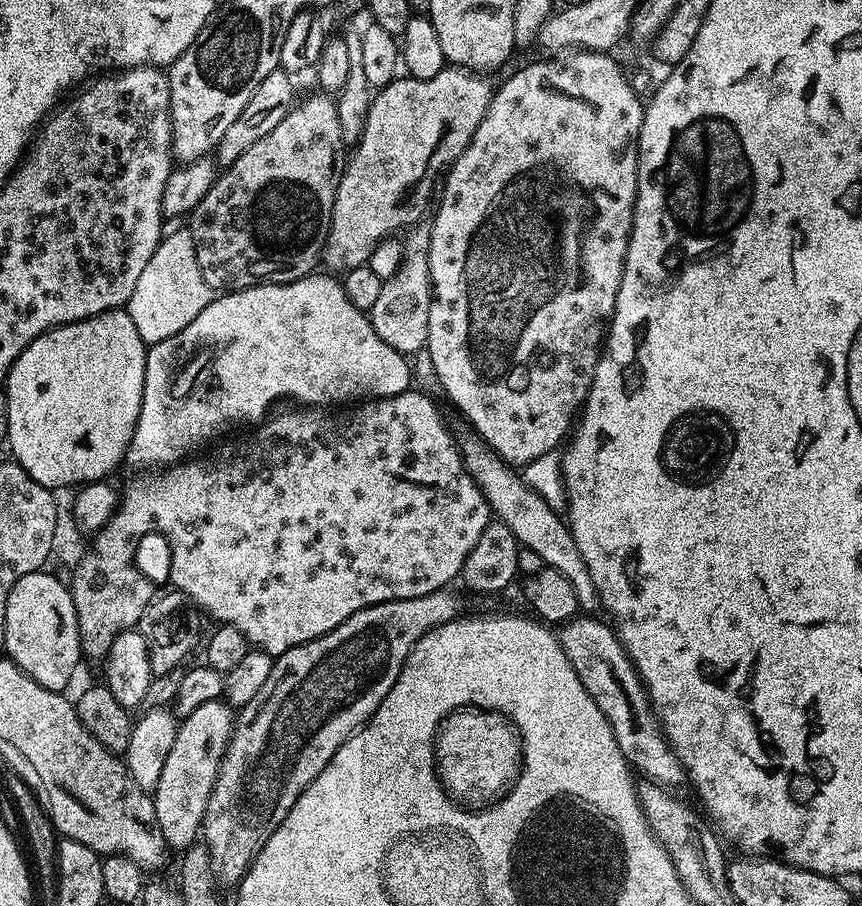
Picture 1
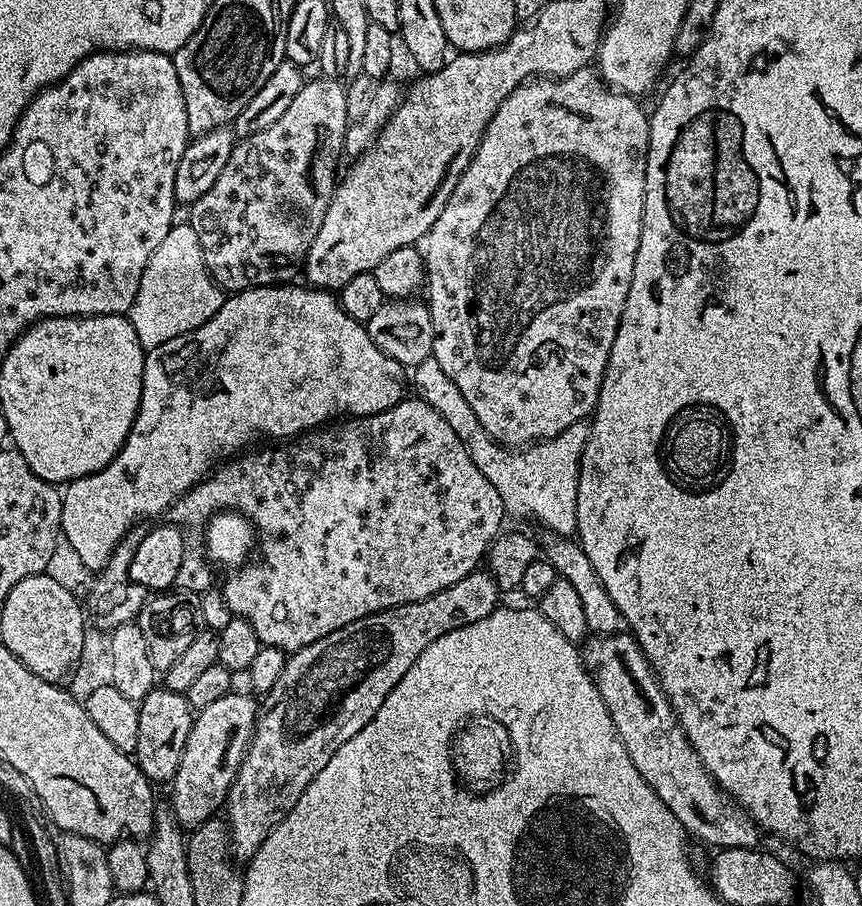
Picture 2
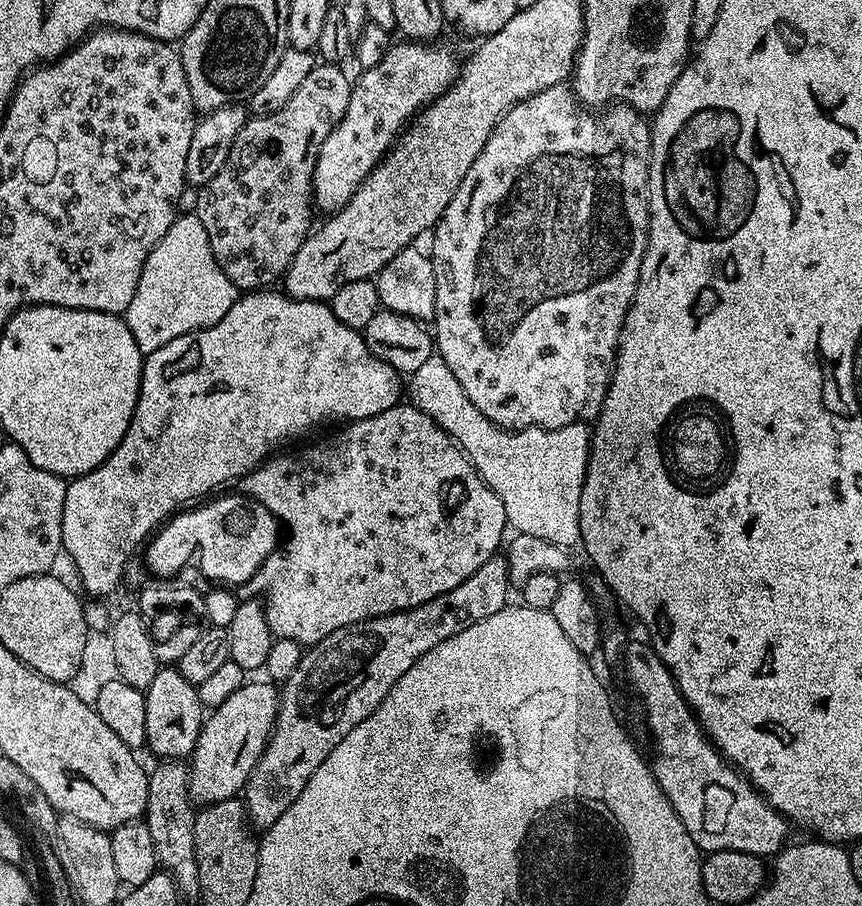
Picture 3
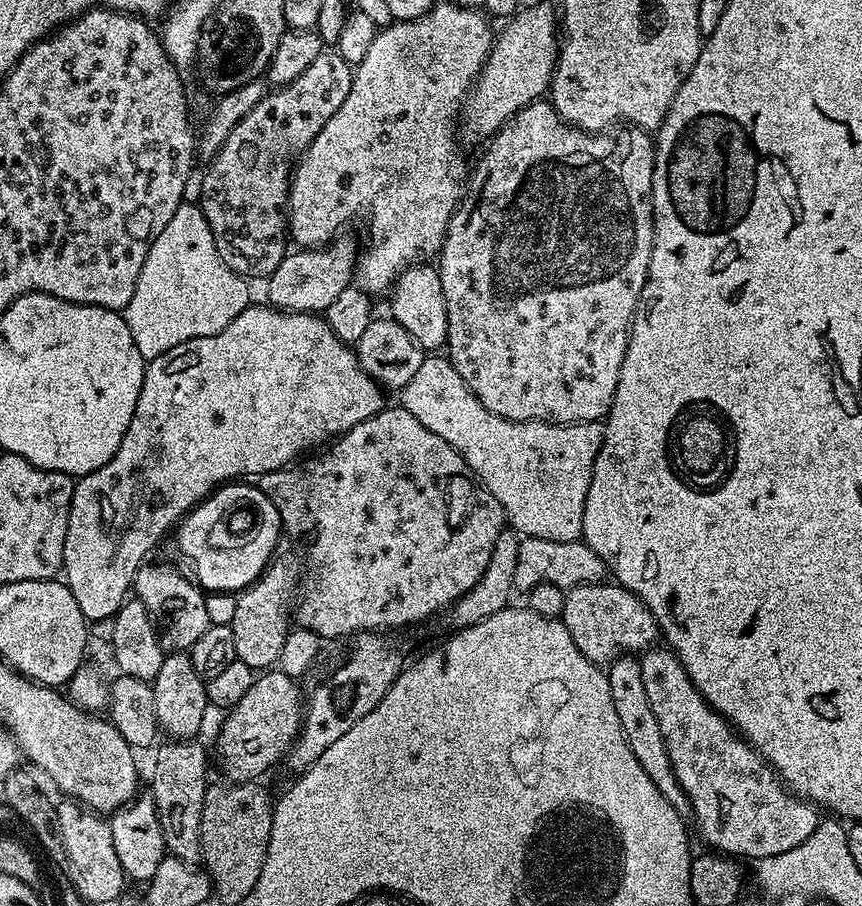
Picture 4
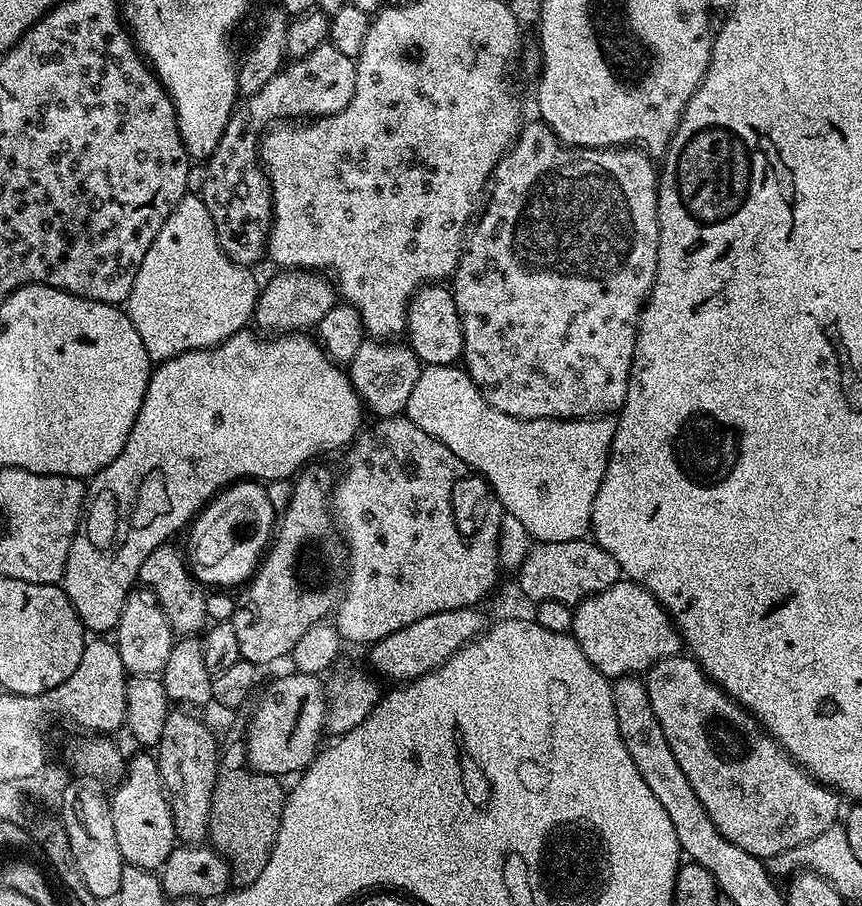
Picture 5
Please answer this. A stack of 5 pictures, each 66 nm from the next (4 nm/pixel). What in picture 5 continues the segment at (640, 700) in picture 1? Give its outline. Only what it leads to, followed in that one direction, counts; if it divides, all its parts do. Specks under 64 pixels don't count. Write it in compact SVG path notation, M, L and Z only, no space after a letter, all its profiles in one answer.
M677 654L654 662L654 666L649 668L646 673L646 683L649 692L650 706L653 707L654 716L658 718L658 723L662 726L662 732L666 736L666 742L669 743L670 750L673 751L675 758L677 758L678 766L682 768L682 774L689 779L690 786L693 787L694 793L698 796L698 802L705 808L705 812L709 815L710 819L712 819L714 826L716 826L721 835L732 842L734 846L741 847L742 850L746 850L747 854L752 854L756 857L771 858L782 854L786 850L794 850L798 846L810 842L810 838L818 838L818 834L822 834L822 830L830 830L832 825L841 819L841 797L837 795L833 789L829 788L828 785L821 784L820 781L815 780L809 772L805 772L804 769L780 747L780 741L768 735L768 733L761 728L759 720L757 720L748 709L742 707L740 703L726 695L723 688L717 686L717 684L703 672L700 668L700 663L692 659L691 655Z

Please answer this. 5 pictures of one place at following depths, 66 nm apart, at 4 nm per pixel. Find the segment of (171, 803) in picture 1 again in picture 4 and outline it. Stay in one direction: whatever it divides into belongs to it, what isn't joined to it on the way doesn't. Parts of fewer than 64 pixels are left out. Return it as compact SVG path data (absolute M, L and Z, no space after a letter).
M264 670L225 716L216 736L217 746L224 748L224 772L229 781L252 782L285 759L302 724L302 692L293 677L279 670Z

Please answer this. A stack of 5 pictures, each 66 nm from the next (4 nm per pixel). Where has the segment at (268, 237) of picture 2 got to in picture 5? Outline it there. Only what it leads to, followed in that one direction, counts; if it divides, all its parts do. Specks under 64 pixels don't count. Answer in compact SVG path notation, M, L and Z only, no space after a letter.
M331 42L318 46L303 60L292 60L285 63L258 94L247 97L239 110L233 111L228 120L226 130L214 150L214 154L206 161L206 182L202 199L206 210L210 210L210 218L214 218L216 237L222 250L235 264L256 266L266 256L268 234L272 231L272 187L268 185L268 175L260 163L260 137L269 126L277 122L300 122L305 118L319 118L338 114L354 98L356 89L356 60L341 54Z

